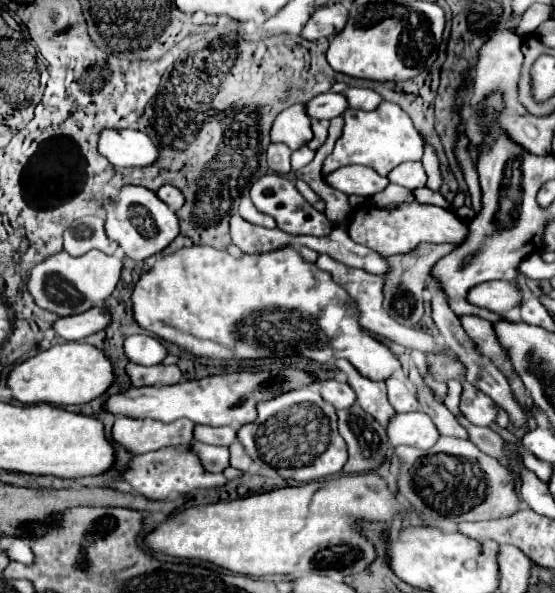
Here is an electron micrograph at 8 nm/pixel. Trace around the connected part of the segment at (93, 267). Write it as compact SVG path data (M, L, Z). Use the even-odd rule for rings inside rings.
M66 251L48 257L32 269L28 291L32 293L38 307L48 309L56 315L76 315L90 307L104 307L106 299L116 289L122 275L122 259L106 255L102 251L88 251L82 257L70 257Z

